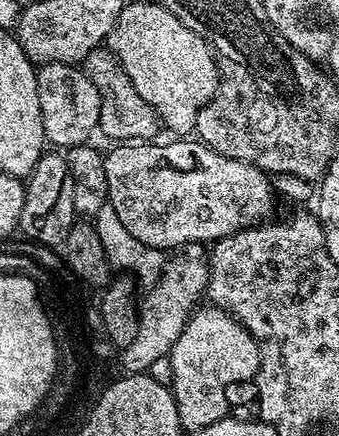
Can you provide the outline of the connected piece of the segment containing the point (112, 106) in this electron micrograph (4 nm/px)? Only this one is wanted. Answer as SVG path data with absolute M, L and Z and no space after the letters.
M106 49L89 51L84 60L86 76L96 85L96 93L100 93L100 117L97 130L103 131L114 141L150 141L160 128L160 120L156 112L136 93L136 85L128 77L128 73L122 70L118 58Z

